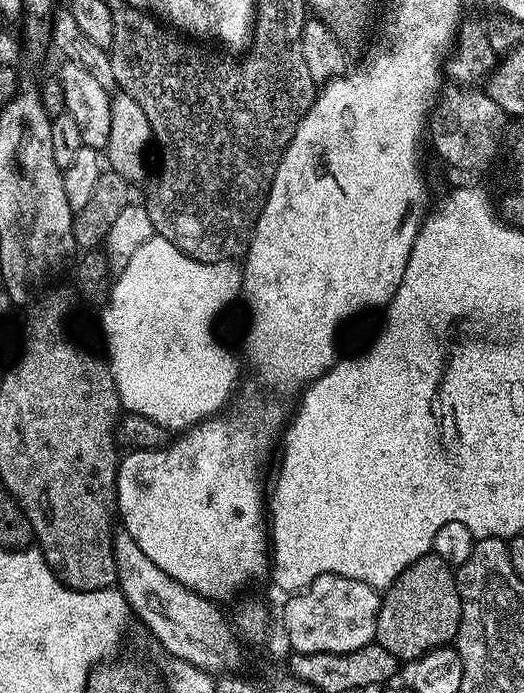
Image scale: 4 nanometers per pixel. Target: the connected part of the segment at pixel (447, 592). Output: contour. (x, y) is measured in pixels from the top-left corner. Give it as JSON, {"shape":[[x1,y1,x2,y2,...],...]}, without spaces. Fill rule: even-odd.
{"shape":[[429,554,406,566,381,595,375,643,385,647,400,662,411,662,430,650,451,645,461,618,462,602,453,565]]}

